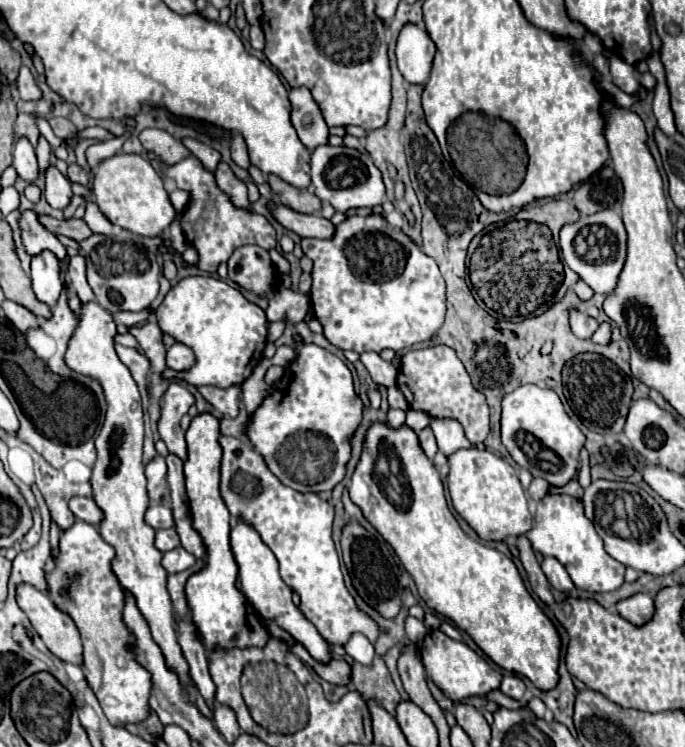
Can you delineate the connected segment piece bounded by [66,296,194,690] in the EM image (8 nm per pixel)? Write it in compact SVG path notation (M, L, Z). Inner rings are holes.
M70 296L70 308L80 318L80 324L68 344L66 364L78 374L92 376L100 380L108 412L106 422L96 438L98 458L92 468L92 492L94 502L104 512L104 520L98 526L100 536L116 548L114 572L122 584L122 588L136 600L140 614L144 616L154 642L164 654L164 660L176 676L180 676L180 684L186 690L192 690L192 678L188 676L188 662L180 652L180 644L176 640L176 620L172 616L172 600L168 596L166 578L168 572L160 564L162 552L154 546L154 528L144 522L144 512L150 504L146 492L146 476L142 464L142 440L144 440L144 424L142 424L142 406L136 382L130 376L130 370L120 362L114 350L114 334L116 324L108 310L100 308L100 304L80 304L76 296Z

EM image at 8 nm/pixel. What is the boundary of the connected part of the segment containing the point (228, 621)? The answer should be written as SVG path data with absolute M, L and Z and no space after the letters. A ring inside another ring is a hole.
M198 414L192 418L192 424L186 432L188 442L188 460L184 462L186 490L190 498L194 528L204 538L208 550L206 568L194 574L186 584L186 596L192 612L192 620L200 630L200 638L208 650L220 648L248 648L248 646L264 646L270 638L266 626L262 624L260 614L248 604L244 594L236 588L238 568L228 544L230 532L230 514L220 496L220 418L214 414Z

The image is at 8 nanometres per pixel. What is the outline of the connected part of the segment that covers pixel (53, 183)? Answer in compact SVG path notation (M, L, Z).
M50 166L48 172L46 172L46 190L44 190L44 196L46 196L48 204L52 208L58 208L58 210L64 210L70 204L70 198L72 198L70 180L64 178L58 172L58 168L54 168L54 166Z

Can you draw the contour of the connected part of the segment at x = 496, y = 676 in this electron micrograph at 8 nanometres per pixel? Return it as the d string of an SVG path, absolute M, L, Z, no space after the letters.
M432 630L426 634L424 642L420 644L420 656L422 656L424 668L426 668L426 676L452 702L460 702L469 697L484 696L500 687L502 674L498 670L494 670L482 656L478 656L474 650L470 650L464 642L452 640L440 630Z

